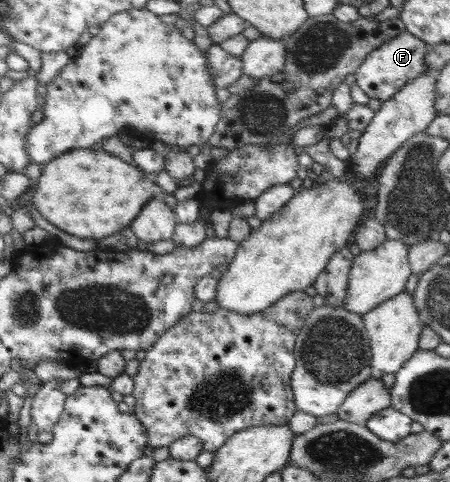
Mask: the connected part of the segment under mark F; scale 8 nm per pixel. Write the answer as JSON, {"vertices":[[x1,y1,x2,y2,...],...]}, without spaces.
{"vertices":[[404,29,395,37,391,37,373,51,370,51,363,58,363,61,353,72,354,83,369,98,378,99,383,105,384,101,387,101,402,85,408,84,411,78,427,72,431,74,432,70,423,62,426,51,426,43]]}

